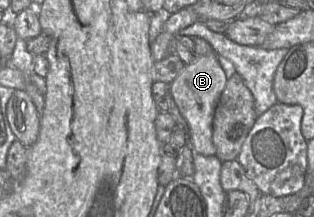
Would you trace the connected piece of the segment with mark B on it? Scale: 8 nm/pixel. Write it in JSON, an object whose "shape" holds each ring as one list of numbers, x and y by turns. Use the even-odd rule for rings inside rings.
{"shape":[[213,50,207,55,197,56,191,63,185,65,184,69,170,83,172,99,188,124,188,145,198,154,216,155,213,143,213,120,227,80,217,54]]}

